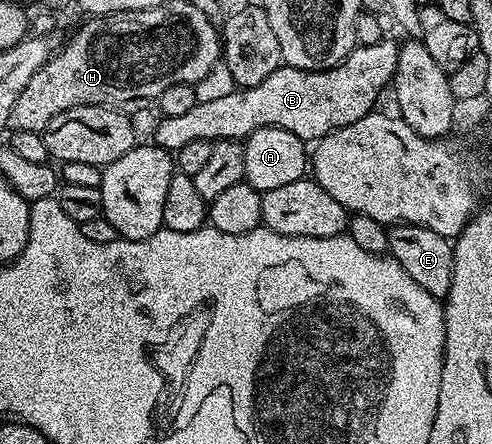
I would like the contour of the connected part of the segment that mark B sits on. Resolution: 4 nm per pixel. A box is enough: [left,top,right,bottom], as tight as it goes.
[154,37,398,151]

